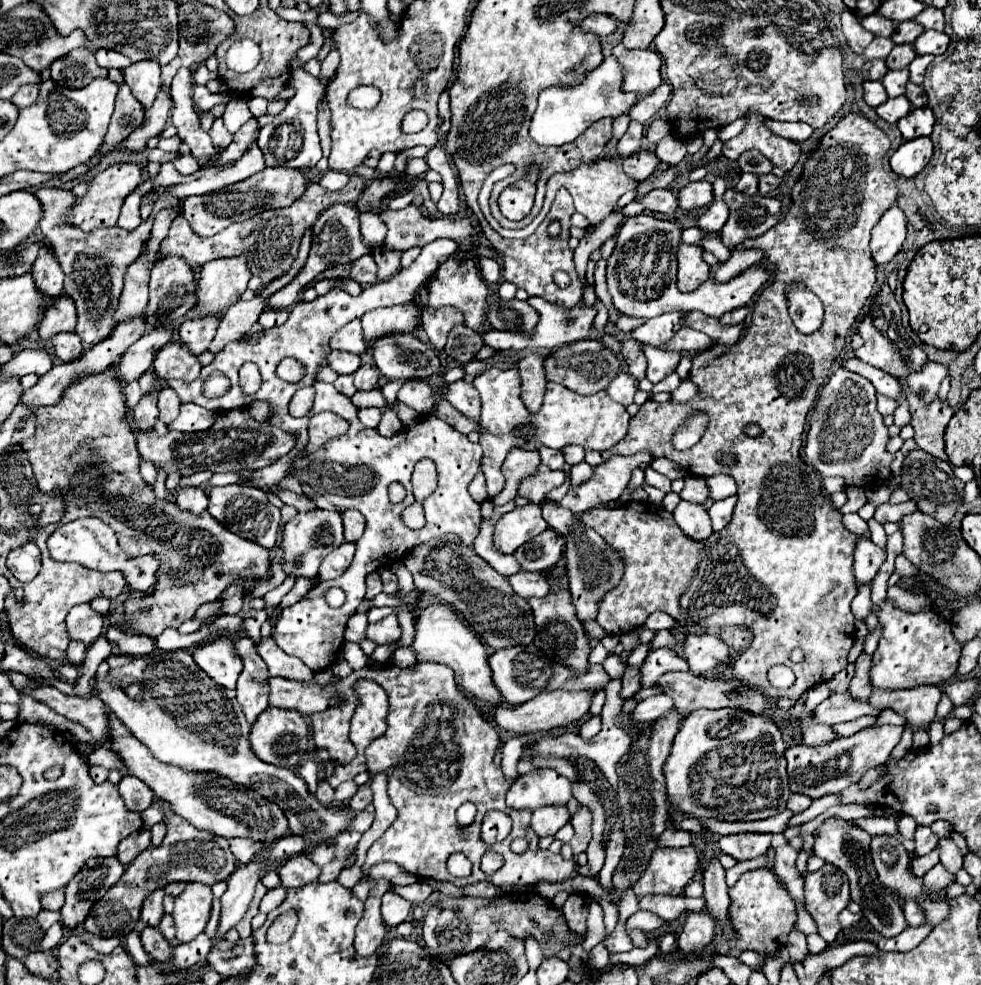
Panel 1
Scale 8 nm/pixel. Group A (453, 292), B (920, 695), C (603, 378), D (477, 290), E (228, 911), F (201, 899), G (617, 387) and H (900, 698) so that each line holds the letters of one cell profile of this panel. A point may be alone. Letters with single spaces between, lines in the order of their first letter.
A D
B H
C
E
F
G

